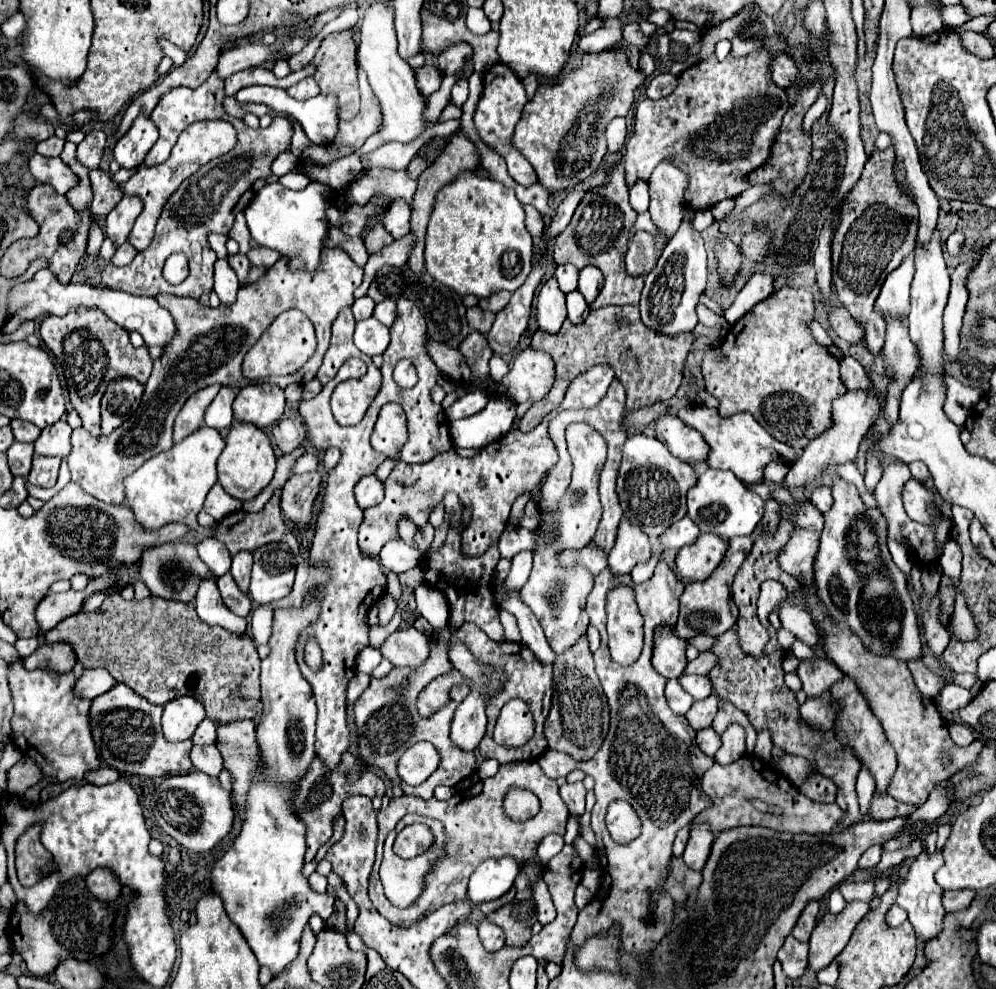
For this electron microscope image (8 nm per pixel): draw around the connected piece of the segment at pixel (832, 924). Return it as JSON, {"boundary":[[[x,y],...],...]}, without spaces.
{"boundary":[[[853,900],[839,914],[825,914],[809,940],[809,970],[819,972],[845,948],[853,930],[869,912],[869,902]]]}

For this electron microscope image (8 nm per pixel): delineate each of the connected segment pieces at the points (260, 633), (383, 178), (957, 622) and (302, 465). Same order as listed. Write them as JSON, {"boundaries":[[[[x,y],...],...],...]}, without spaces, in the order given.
{"boundaries":[[[[255,606],[251,614],[251,638],[255,644],[267,644],[271,636],[273,624],[273,608],[271,606]]],[[[370,168],[362,171],[349,185],[348,190],[356,204],[364,206],[371,197],[387,196],[391,200],[405,200],[411,206],[415,188],[403,170]]],[[[959,594],[959,598],[955,600],[955,614],[953,614],[953,622],[951,622],[951,628],[955,630],[955,636],[959,640],[969,640],[969,638],[975,638],[977,636],[977,628],[975,628],[975,622],[965,606],[965,598]]],[[[307,452],[307,454],[303,454],[303,456],[297,460],[297,464],[295,464],[295,468],[293,468],[293,474],[313,472],[313,470],[319,468],[319,464],[321,464],[321,456],[319,456],[317,452]]]]}

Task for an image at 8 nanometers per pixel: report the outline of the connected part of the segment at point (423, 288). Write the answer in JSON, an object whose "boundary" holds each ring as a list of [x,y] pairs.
{"boundary":[[[385,266],[377,272],[375,280],[371,282],[371,288],[367,292],[367,296],[371,296],[375,302],[381,302],[385,298],[389,298],[389,294],[397,294],[397,296],[405,296],[405,298],[415,298],[415,304],[419,304],[423,318],[427,320],[427,332],[431,334],[433,340],[445,342],[453,348],[459,348],[459,344],[467,338],[469,334],[469,326],[467,326],[467,318],[465,318],[465,306],[461,302],[461,296],[457,292],[451,292],[449,288],[445,288],[443,284],[439,284],[437,280],[433,280],[427,270],[423,272],[413,272],[411,268],[395,268],[395,266]]]}

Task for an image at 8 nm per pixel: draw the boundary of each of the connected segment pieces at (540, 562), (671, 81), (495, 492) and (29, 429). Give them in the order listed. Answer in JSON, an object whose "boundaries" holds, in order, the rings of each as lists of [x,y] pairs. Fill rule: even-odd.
{"boundaries":[[[[571,424],[567,428],[567,446],[573,458],[573,478],[567,486],[563,500],[557,504],[557,512],[541,508],[541,490],[535,492],[533,500],[539,508],[539,526],[533,530],[537,536],[537,550],[533,552],[533,570],[527,584],[521,588],[523,602],[533,610],[541,622],[549,646],[561,654],[573,646],[587,630],[589,616],[585,612],[585,598],[593,588],[593,574],[579,562],[571,568],[565,568],[557,556],[563,550],[581,550],[591,544],[597,524],[601,520],[601,502],[599,502],[599,472],[605,464],[607,442],[603,436],[589,424]],[[557,524],[555,532],[547,532],[545,526]]],[[[660,73],[655,76],[646,86],[645,93],[647,98],[659,99],[668,96],[677,86],[677,76],[669,73]]],[[[595,366],[583,374],[579,374],[567,388],[565,400],[561,406],[547,414],[533,432],[519,432],[517,428],[511,428],[505,436],[491,442],[487,448],[481,448],[479,454],[473,458],[461,458],[453,450],[443,452],[435,456],[433,460],[425,464],[405,464],[399,460],[397,452],[407,442],[407,420],[403,416],[403,408],[397,403],[388,403],[381,408],[379,420],[375,424],[371,444],[377,452],[383,452],[385,456],[397,460],[395,470],[385,480],[385,498],[381,504],[371,506],[365,510],[363,524],[359,528],[359,546],[367,556],[377,558],[383,544],[397,536],[397,520],[401,514],[407,514],[417,526],[423,526],[429,518],[429,512],[435,504],[443,500],[445,492],[457,492],[463,506],[473,508],[473,520],[463,532],[463,546],[461,552],[465,556],[481,556],[491,544],[499,540],[499,534],[507,526],[511,504],[515,498],[523,492],[533,492],[537,484],[545,478],[551,466],[557,464],[557,450],[549,438],[547,424],[551,418],[555,418],[565,408],[579,408],[579,406],[595,406],[605,394],[609,384],[613,382],[615,374],[611,366]]],[[[11,420],[11,428],[17,442],[35,442],[41,434],[41,430],[35,424],[23,420]]]]}

